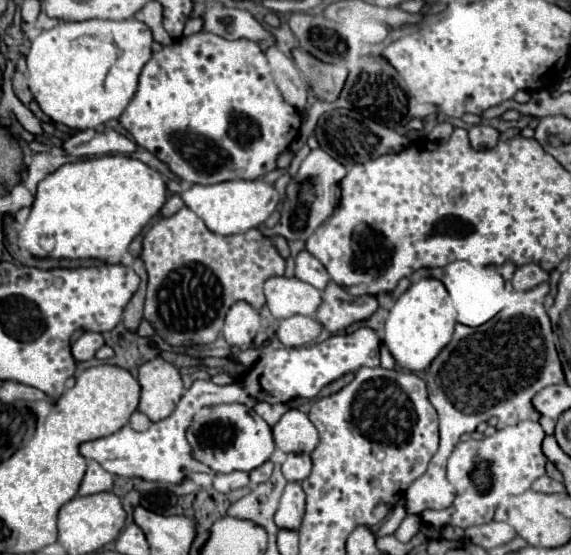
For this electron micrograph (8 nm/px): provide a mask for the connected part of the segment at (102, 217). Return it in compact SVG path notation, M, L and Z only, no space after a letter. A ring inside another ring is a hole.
M114 154L64 164L38 184L32 212L26 224L22 224L18 244L38 258L98 258L108 264L132 266L134 258L128 254L128 246L134 236L138 236L140 230L150 222L150 218L158 214L166 202L166 194L168 188L160 172L130 156Z

